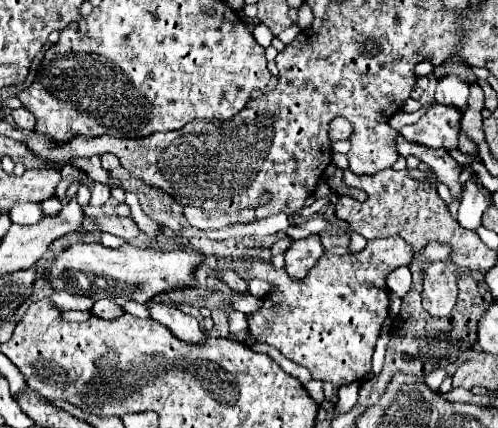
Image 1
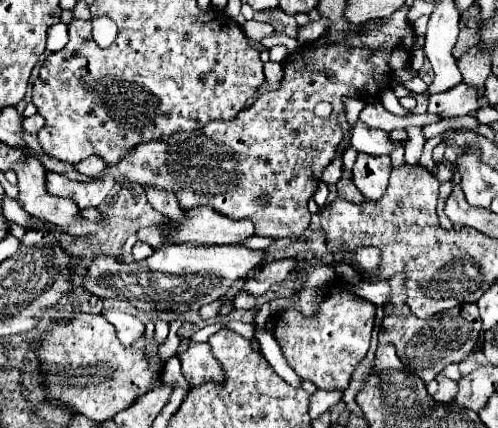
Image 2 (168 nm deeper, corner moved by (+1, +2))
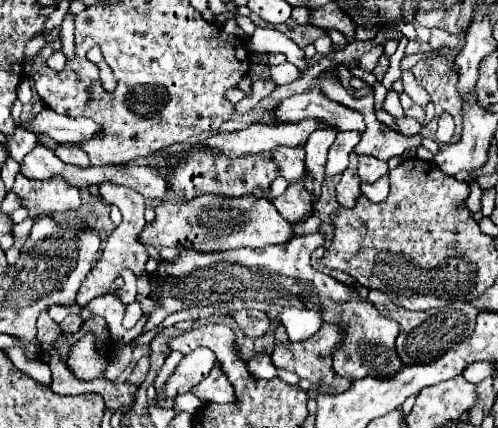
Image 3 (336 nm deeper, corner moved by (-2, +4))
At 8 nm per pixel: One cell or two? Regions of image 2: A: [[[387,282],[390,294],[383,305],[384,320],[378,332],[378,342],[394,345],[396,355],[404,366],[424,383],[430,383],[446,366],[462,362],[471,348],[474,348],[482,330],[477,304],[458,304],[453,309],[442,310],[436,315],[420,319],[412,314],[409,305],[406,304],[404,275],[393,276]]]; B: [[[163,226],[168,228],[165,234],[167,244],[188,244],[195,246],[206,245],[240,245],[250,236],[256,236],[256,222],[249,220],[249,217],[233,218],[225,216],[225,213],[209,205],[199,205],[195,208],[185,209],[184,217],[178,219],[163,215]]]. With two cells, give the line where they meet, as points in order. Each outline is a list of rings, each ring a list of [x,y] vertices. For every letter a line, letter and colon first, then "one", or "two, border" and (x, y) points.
A: one
B: one

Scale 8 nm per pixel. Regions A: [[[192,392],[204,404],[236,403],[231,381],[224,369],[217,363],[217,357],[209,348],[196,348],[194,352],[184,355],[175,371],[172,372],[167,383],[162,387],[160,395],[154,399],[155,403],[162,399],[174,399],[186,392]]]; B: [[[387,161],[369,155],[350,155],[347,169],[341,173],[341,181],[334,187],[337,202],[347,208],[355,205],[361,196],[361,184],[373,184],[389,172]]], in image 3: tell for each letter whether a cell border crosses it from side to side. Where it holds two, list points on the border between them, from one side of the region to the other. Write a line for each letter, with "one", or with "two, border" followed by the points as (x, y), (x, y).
A: two, border (216, 362), (206, 376), (190, 390)
B: two, border (358, 156), (357, 175), (360, 184)

